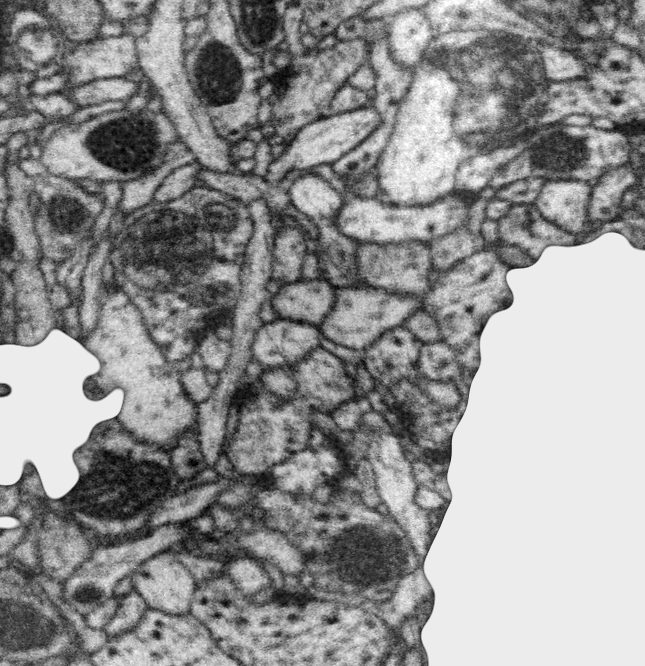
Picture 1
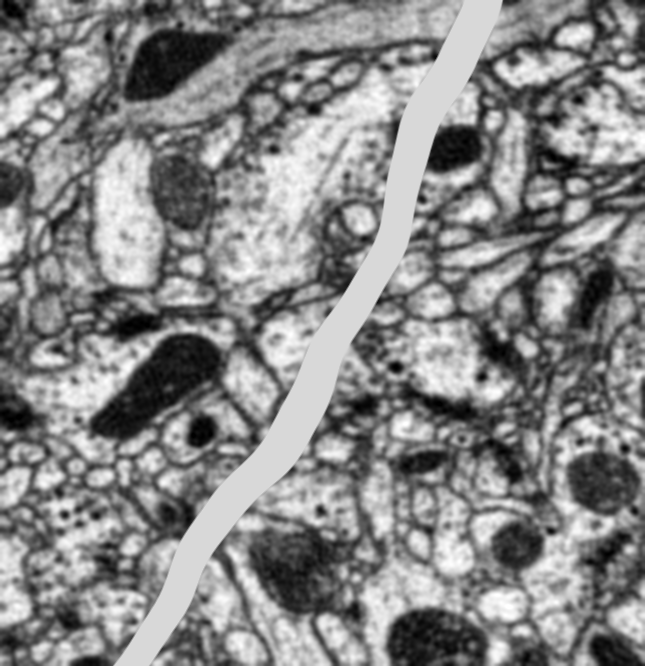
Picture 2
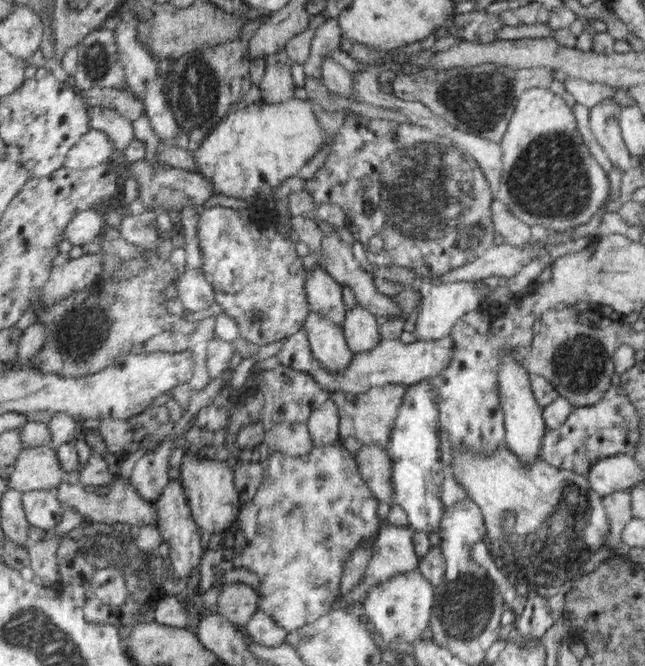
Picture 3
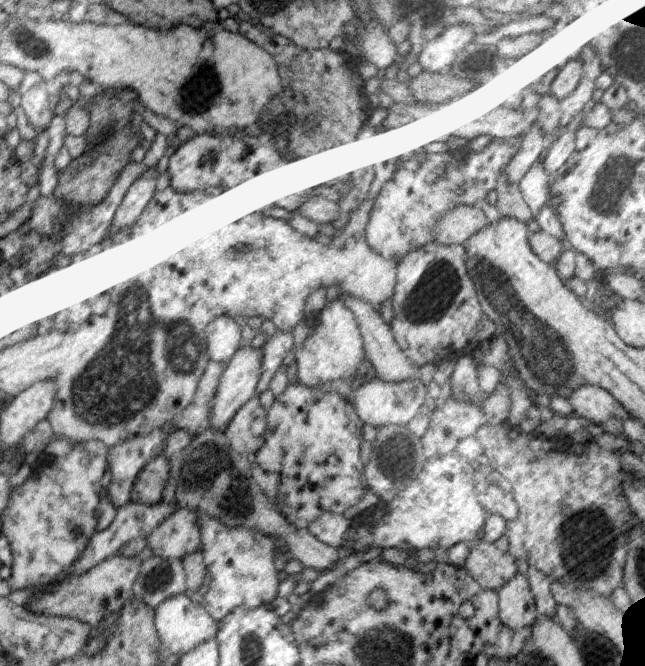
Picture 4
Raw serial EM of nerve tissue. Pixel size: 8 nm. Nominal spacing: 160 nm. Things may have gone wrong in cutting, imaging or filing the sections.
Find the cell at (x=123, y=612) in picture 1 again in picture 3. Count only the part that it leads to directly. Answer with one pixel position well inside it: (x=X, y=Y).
(x=102, y=119)

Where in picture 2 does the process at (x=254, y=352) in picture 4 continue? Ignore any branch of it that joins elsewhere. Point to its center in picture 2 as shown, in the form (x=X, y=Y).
(x=484, y=253)

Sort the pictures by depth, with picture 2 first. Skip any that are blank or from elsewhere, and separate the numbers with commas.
2, 4, 3, 1

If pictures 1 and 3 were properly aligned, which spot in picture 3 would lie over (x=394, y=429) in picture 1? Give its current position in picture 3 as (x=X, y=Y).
(x=227, y=372)

